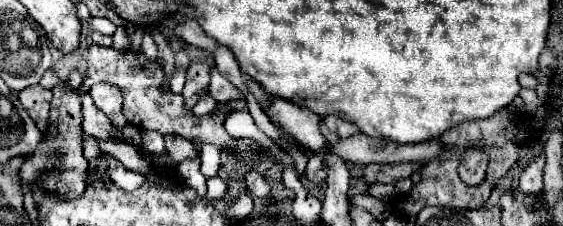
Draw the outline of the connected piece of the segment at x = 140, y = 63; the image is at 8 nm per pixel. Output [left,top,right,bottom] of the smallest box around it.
[82,45,276,163]

